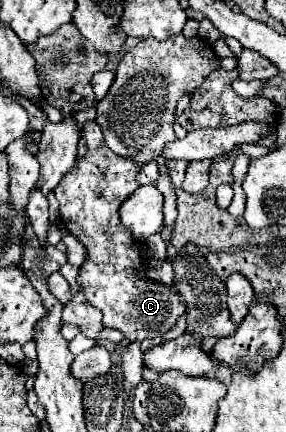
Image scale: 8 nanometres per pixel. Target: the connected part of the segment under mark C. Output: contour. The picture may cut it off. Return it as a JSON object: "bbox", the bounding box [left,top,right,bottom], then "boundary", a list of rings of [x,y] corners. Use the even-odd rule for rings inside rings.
{"bbox":[55,119,185,341],"boundary":[[[95,119],[83,123],[83,139],[87,143],[85,157],[63,177],[59,187],[55,187],[63,225],[87,249],[87,259],[79,269],[77,281],[83,285],[87,301],[103,311],[105,327],[123,331],[129,341],[163,337],[177,319],[185,315],[185,303],[175,285],[163,285],[161,281],[139,275],[147,253],[143,245],[125,231],[119,219],[119,205],[139,187],[139,163],[115,155],[105,145],[103,131]]]}

